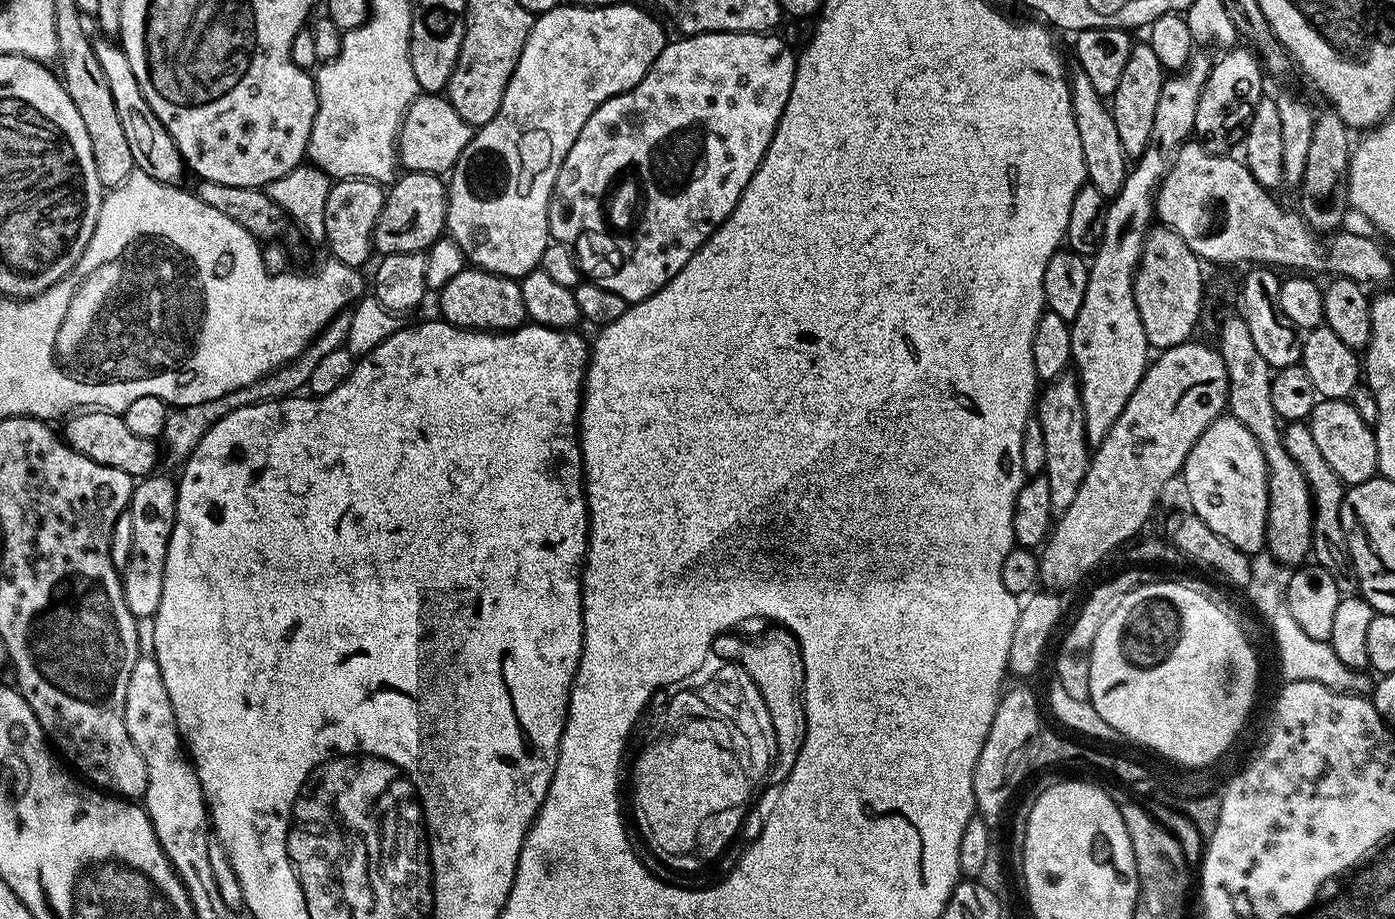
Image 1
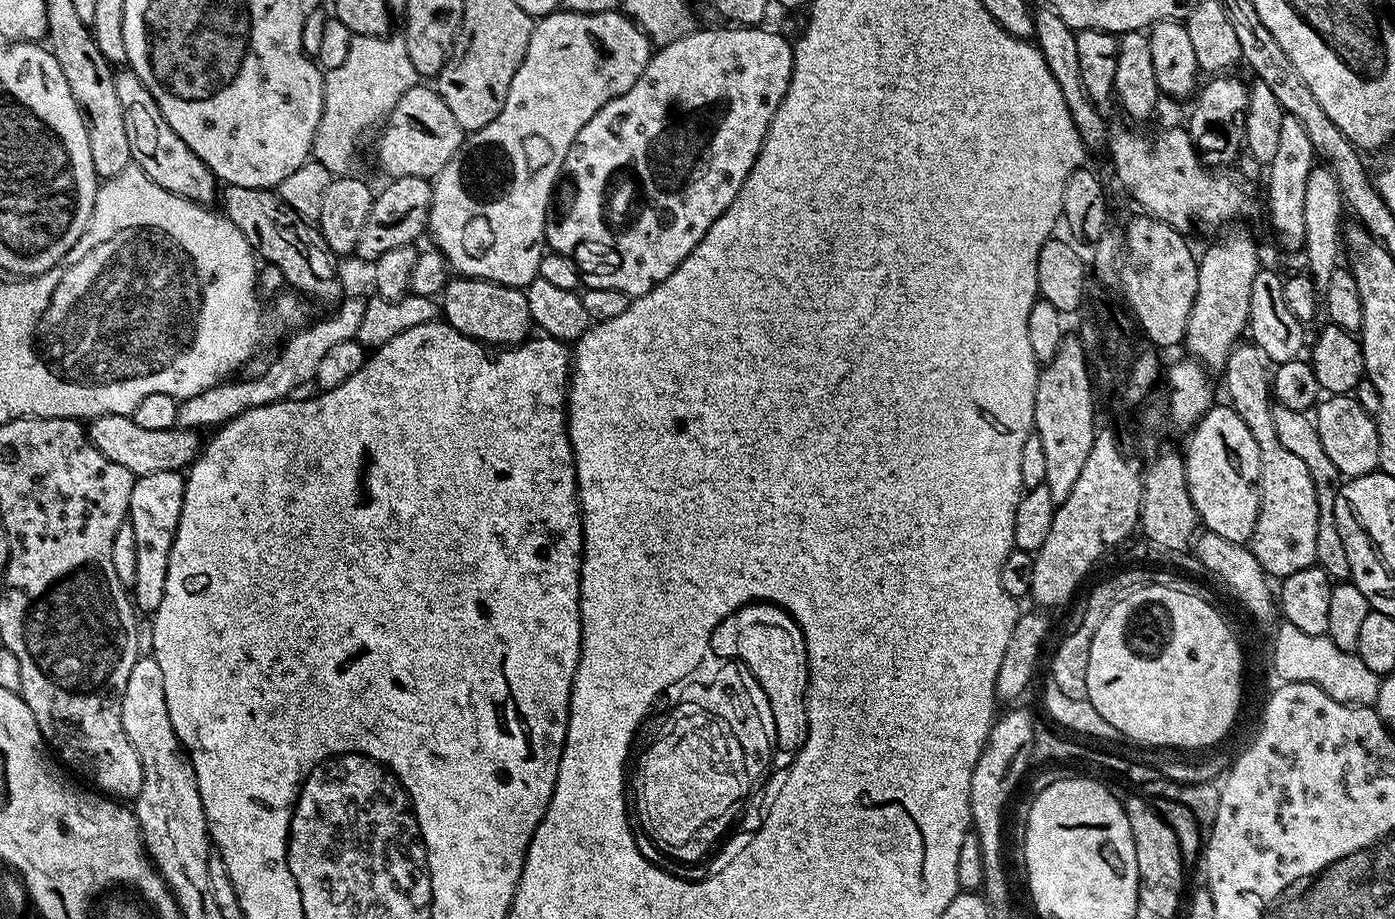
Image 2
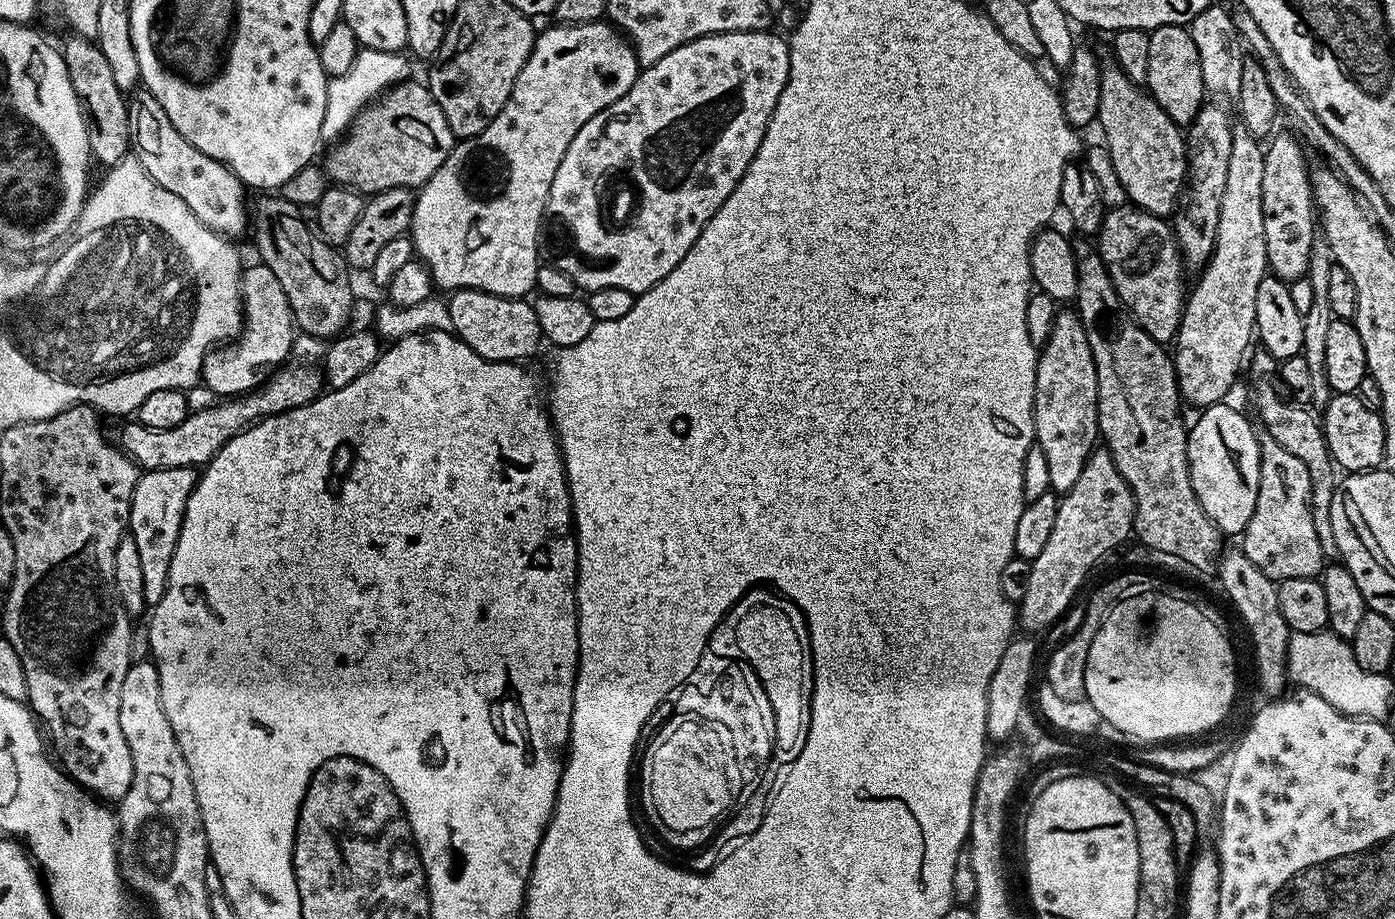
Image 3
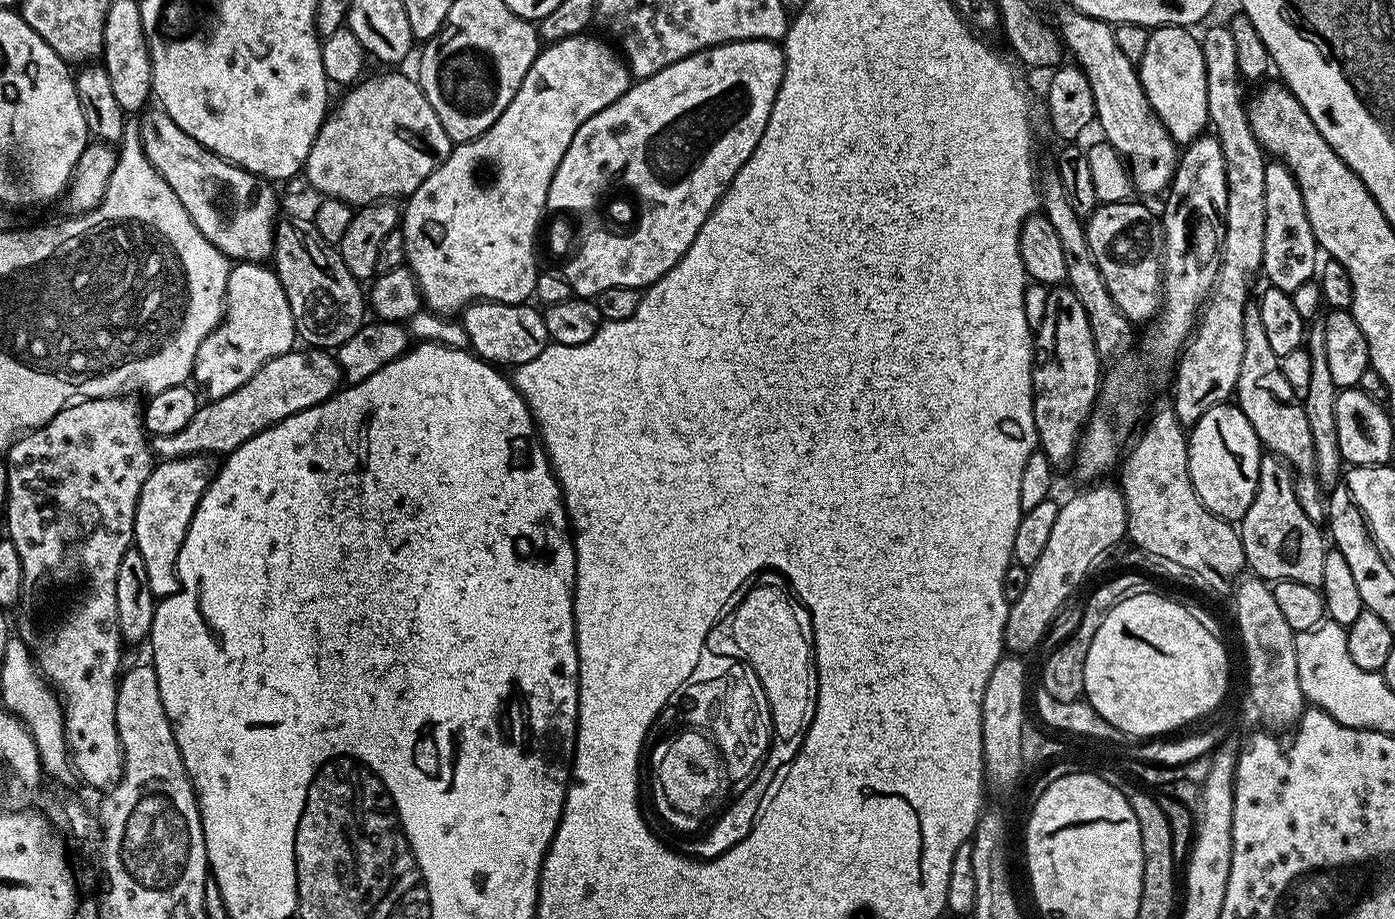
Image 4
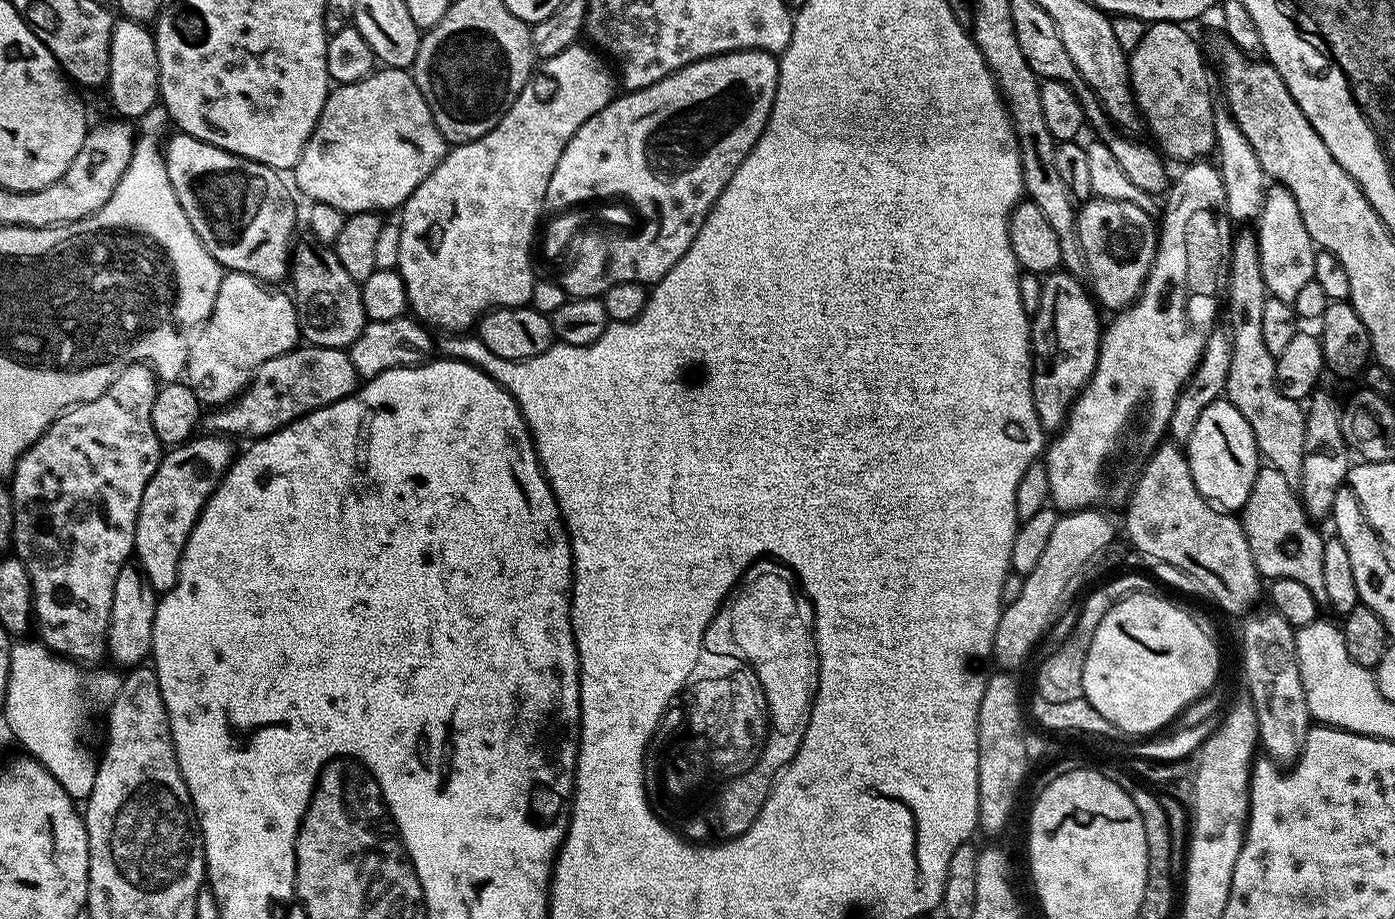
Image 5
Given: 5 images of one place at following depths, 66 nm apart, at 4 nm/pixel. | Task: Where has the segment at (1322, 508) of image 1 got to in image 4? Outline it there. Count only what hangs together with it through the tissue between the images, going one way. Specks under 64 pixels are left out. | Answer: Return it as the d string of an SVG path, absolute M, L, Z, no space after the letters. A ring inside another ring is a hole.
M1249 302L1244 315L1242 368L1238 370L1234 404L1242 410L1242 414L1246 414L1246 422L1250 422L1261 445L1271 455L1281 456L1292 467L1296 475L1294 494L1298 494L1298 506L1306 510L1306 518L1310 518L1310 522L1323 525L1326 520L1326 492L1317 476L1315 447L1312 445L1309 419L1299 403L1291 404L1290 401L1275 396L1271 386L1267 384L1268 376L1275 377L1279 366L1280 357L1274 354L1270 341L1266 339L1266 330L1260 317L1260 305Z

